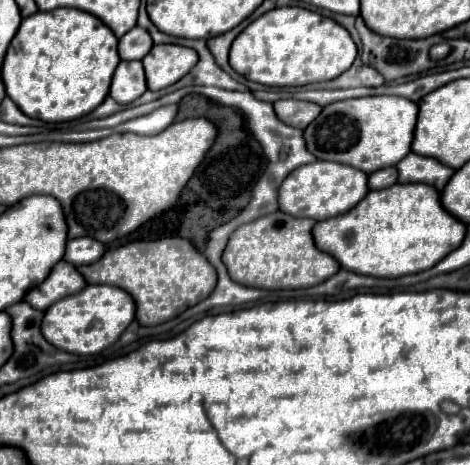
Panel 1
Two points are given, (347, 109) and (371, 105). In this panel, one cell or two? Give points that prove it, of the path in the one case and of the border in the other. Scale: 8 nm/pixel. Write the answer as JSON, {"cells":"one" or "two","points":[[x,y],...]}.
{"cells":"one","points":[[359,111]]}

